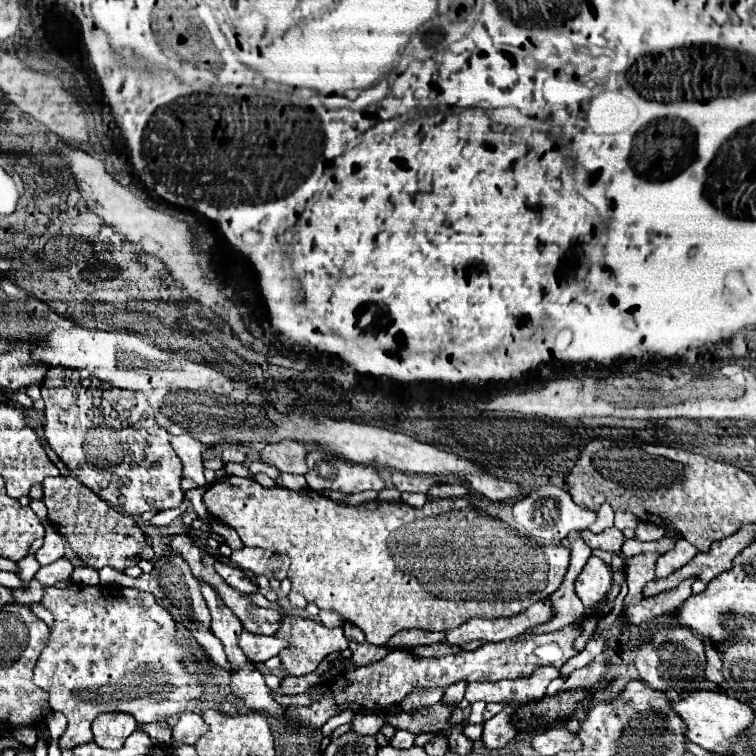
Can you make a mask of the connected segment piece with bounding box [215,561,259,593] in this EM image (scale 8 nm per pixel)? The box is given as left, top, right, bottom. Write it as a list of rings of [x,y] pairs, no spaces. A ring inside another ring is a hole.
[[[217,561],[215,569],[233,589],[237,589],[241,593],[257,593],[259,591],[259,585],[253,579],[249,579],[243,571],[239,571],[237,567],[231,567],[231,565],[225,565],[225,563]]]

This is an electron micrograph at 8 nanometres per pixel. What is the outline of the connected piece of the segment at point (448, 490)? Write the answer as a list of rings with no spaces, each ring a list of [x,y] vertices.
[[[445,483],[441,487],[435,487],[429,497],[461,497],[469,495],[469,487],[463,483]]]

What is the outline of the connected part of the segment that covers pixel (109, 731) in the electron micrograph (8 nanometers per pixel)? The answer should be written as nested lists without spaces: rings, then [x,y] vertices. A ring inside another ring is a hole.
[[[105,713],[93,721],[93,741],[103,749],[121,749],[125,739],[137,729],[129,713]]]

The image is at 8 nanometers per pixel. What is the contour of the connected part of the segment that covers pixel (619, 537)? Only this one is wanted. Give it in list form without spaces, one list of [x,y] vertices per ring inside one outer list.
[[[609,527],[599,535],[593,535],[591,531],[583,531],[581,533],[583,539],[589,543],[589,547],[593,549],[603,549],[603,551],[619,551],[621,545],[625,543],[625,535],[623,531],[619,531],[617,527]]]

